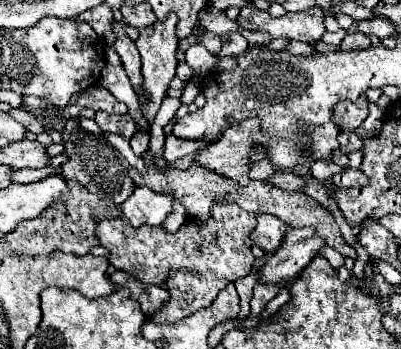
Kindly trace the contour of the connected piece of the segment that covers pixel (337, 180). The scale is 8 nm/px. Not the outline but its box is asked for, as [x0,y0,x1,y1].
[332,170,368,190]

